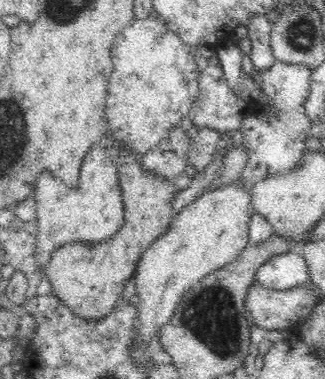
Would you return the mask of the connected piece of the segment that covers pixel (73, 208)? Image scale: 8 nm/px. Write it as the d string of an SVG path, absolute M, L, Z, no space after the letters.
M91 149L83 161L79 186L69 188L49 172L40 174L35 188L37 224L37 266L46 270L51 256L61 245L69 242L101 243L111 239L125 223L125 209L117 165L105 149Z

